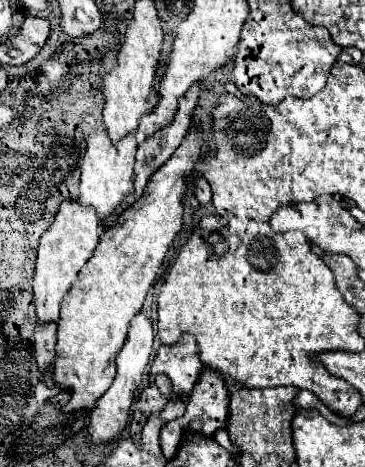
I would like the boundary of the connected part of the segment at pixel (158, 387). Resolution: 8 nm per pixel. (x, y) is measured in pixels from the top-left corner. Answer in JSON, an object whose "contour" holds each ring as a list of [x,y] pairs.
{"contour":[[[156,375],[154,385],[148,385],[142,389],[138,401],[132,405],[130,437],[134,443],[140,441],[140,431],[142,431],[144,419],[148,419],[148,415],[162,411],[162,407],[170,399],[172,399],[172,387],[170,387],[170,379],[166,375]]]}

